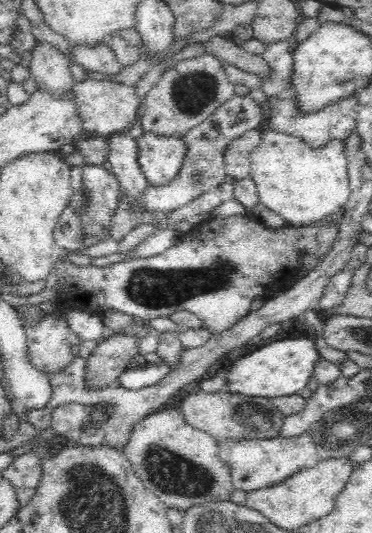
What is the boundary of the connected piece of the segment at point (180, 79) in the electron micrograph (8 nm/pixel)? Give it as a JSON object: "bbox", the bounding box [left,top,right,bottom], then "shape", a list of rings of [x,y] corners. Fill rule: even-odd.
{"bbox":[139,52,234,138],"shape":[[[205,52],[199,57],[181,60],[173,68],[165,70],[143,100],[144,115],[139,123],[144,131],[184,138],[193,127],[211,117],[234,95],[234,85],[227,79],[222,64],[214,55]]]}

